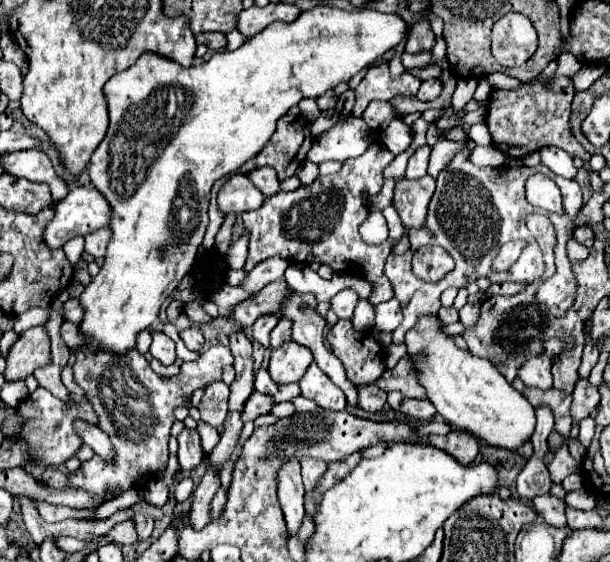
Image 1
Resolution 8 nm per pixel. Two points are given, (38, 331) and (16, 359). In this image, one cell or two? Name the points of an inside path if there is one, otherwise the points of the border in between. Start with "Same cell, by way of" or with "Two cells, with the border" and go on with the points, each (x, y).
Same cell, by way of (31, 346)

